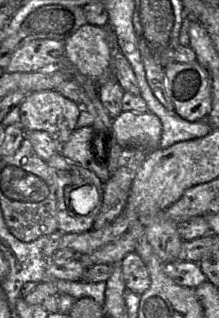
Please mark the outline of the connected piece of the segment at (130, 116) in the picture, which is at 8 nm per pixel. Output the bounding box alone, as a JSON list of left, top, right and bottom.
[112,111,162,151]

